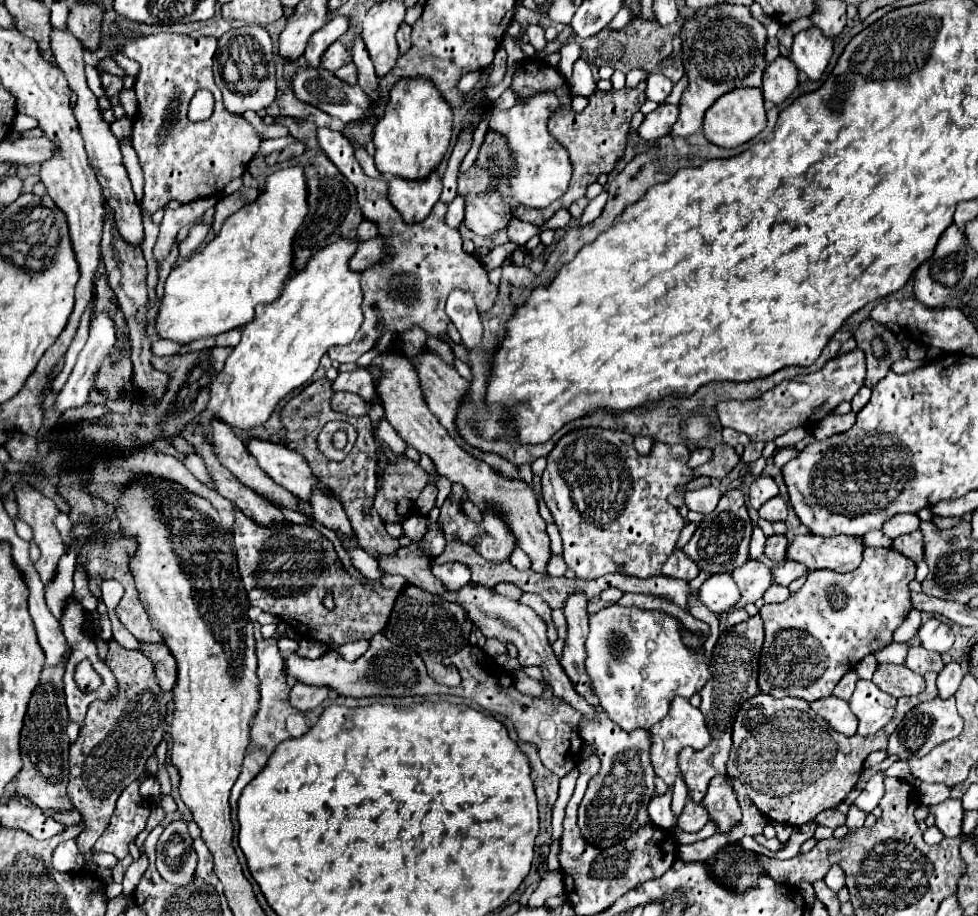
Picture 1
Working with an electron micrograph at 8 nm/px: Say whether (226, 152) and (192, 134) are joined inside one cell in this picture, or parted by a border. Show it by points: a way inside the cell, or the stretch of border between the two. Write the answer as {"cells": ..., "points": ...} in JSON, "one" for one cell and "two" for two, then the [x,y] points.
{"cells":"one","points":[[226,149],[214,146]]}

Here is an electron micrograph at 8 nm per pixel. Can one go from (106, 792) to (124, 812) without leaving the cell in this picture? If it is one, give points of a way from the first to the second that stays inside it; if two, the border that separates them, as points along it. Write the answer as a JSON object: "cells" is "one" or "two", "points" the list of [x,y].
{"cells":"two","points":[[94,849],[97,839],[99,839],[110,823],[117,799],[131,783],[140,779]]}

